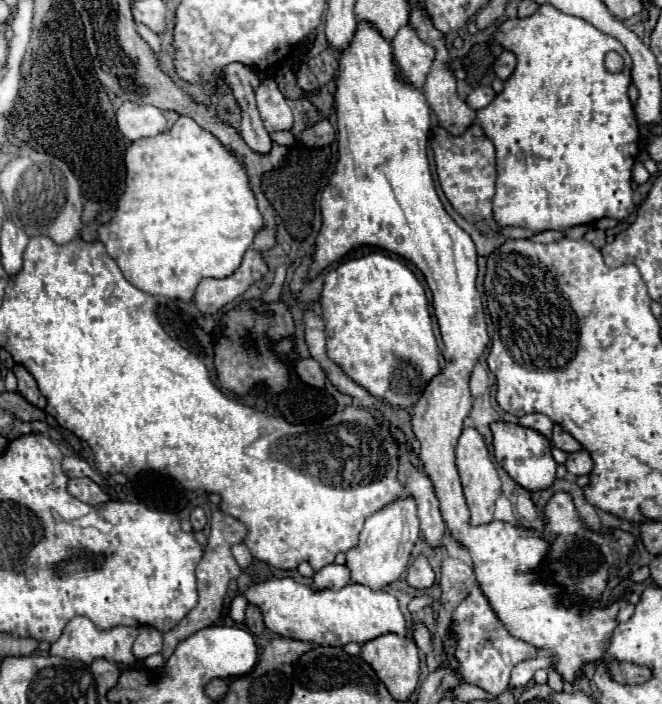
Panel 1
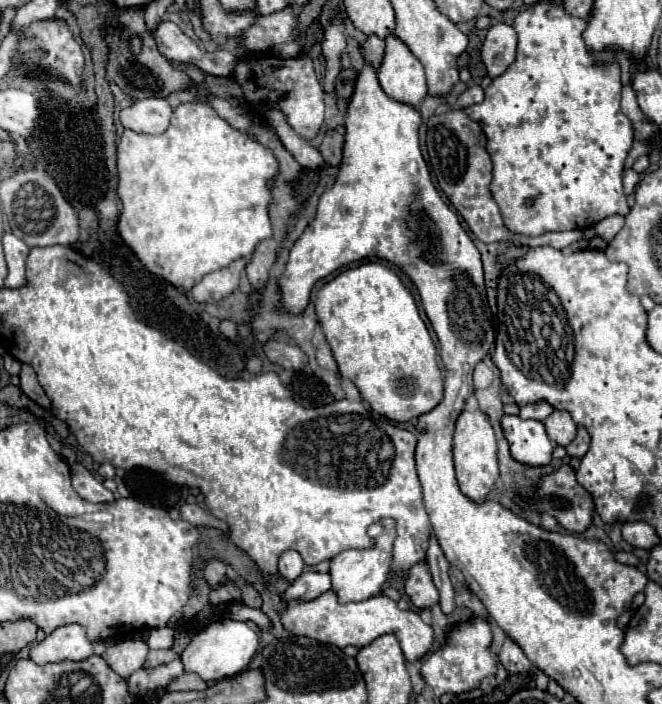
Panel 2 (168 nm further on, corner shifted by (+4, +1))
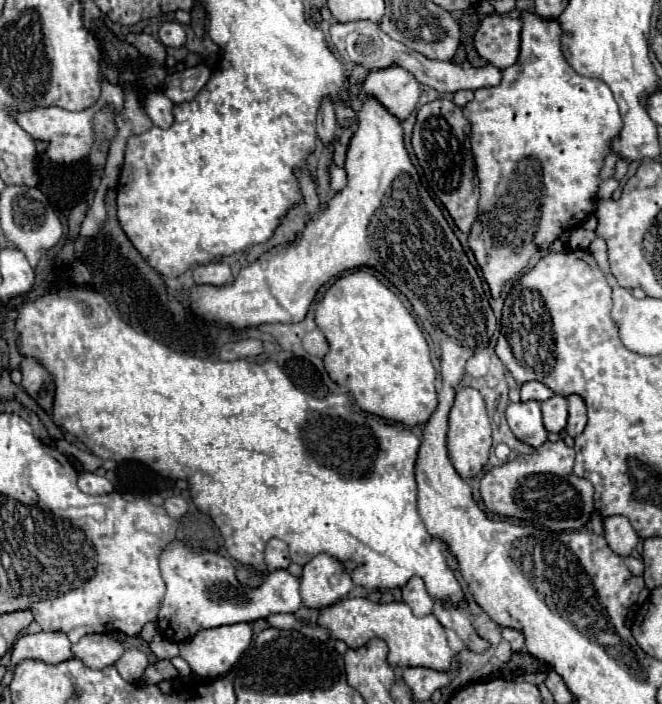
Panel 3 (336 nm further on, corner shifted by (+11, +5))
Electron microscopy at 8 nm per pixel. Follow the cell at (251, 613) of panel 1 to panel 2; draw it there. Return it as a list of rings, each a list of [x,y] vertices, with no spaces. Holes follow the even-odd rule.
[[[250,583],[242,585],[242,599],[244,599],[244,605],[248,605],[248,607],[260,607],[262,605],[260,593]]]

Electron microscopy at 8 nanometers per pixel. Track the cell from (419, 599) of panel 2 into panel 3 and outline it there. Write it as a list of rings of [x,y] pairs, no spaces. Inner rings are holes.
[[[411,577],[403,587],[403,601],[411,607],[417,617],[429,615],[433,609],[433,597],[427,593],[421,577]]]

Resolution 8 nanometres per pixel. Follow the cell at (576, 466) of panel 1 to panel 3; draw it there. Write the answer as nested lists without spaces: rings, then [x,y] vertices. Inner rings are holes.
[[[571,395],[569,397],[569,419],[567,419],[567,435],[571,437],[577,437],[583,433],[587,425],[587,409],[585,409],[585,403],[579,395]]]

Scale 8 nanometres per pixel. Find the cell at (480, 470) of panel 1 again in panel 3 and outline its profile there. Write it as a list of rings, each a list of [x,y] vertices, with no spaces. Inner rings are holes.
[[[465,387],[459,389],[455,395],[455,405],[449,413],[449,433],[447,433],[447,449],[449,459],[455,467],[455,471],[465,479],[473,479],[489,461],[489,449],[491,449],[491,421],[487,415],[485,401],[479,391]]]

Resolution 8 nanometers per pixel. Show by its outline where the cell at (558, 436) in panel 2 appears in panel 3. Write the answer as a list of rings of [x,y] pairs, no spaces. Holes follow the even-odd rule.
[[[553,395],[551,399],[541,403],[543,423],[549,433],[561,433],[567,425],[567,399],[561,395]]]

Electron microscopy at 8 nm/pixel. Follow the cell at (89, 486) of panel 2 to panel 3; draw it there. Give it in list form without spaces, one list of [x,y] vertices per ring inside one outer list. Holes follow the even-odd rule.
[[[81,473],[79,475],[79,489],[87,495],[105,495],[113,491],[113,485],[95,473]]]

